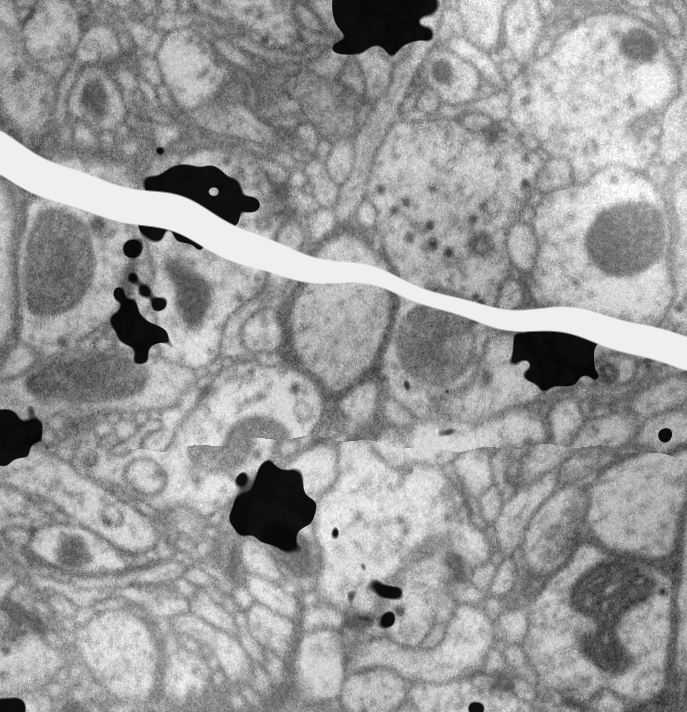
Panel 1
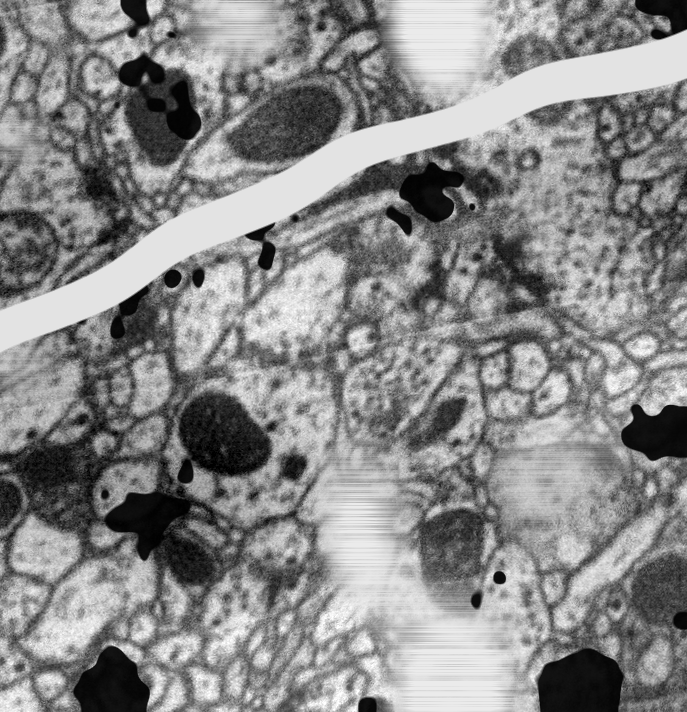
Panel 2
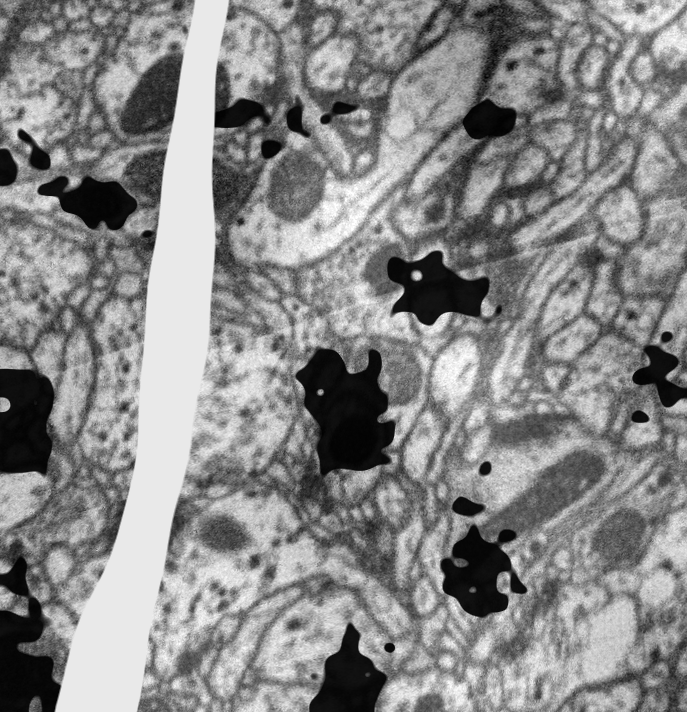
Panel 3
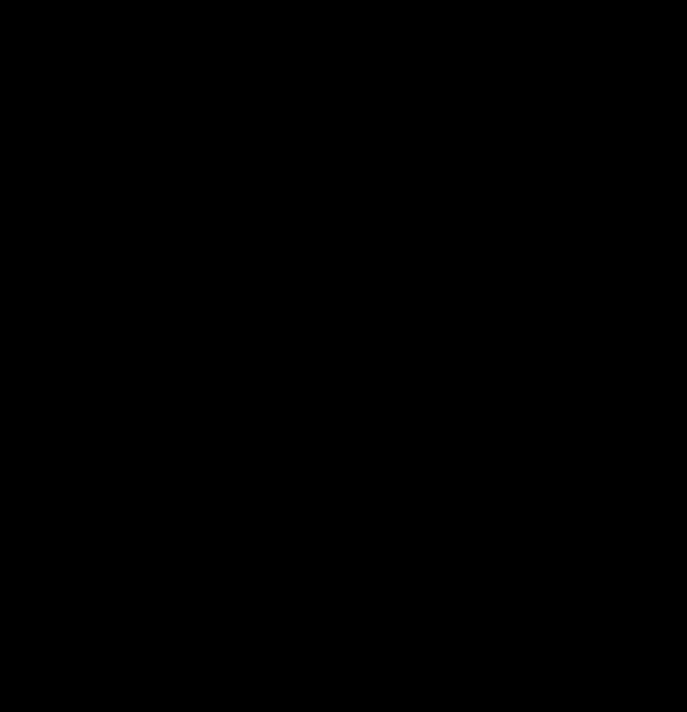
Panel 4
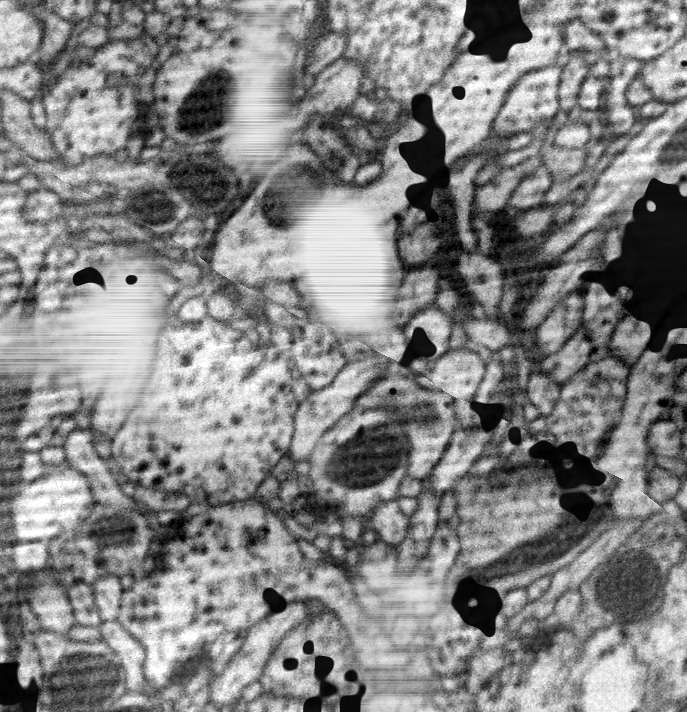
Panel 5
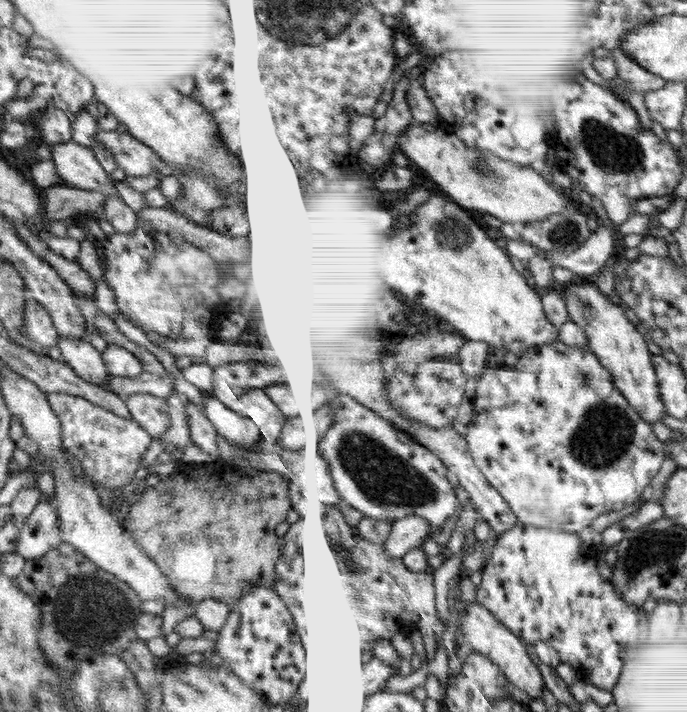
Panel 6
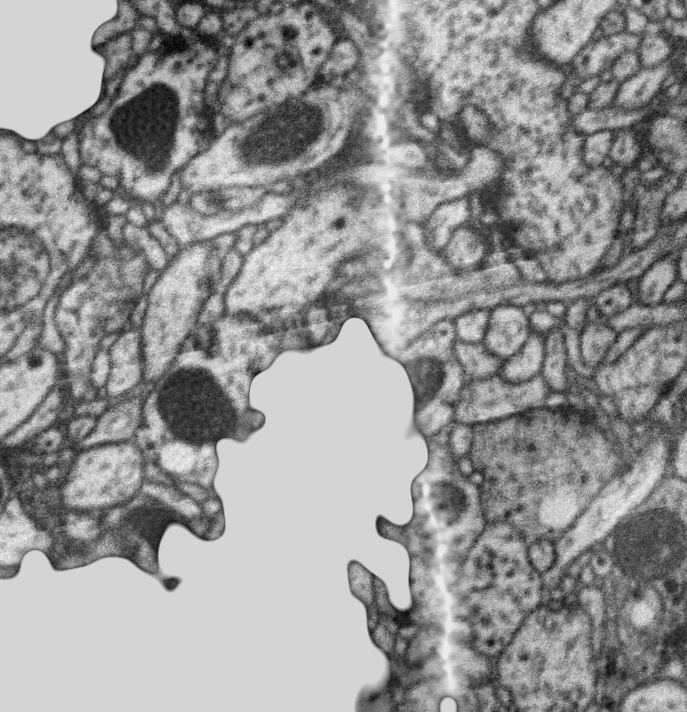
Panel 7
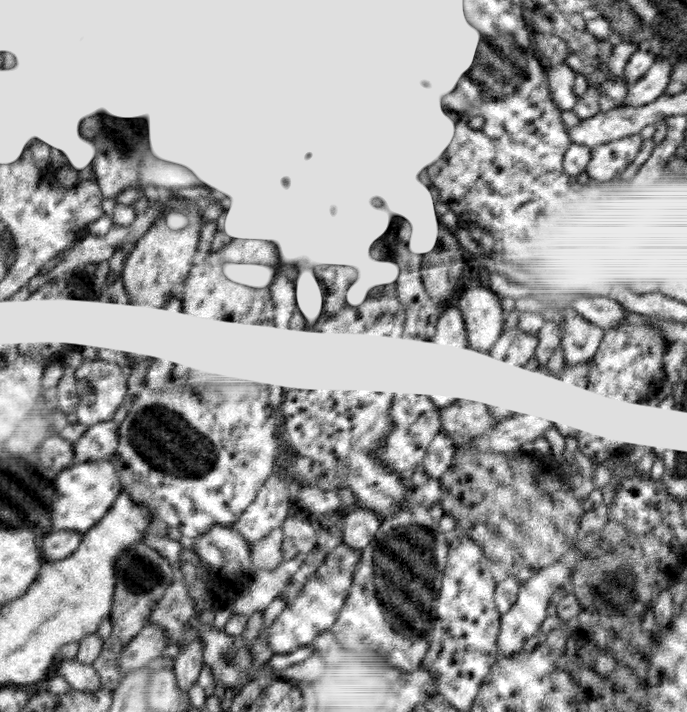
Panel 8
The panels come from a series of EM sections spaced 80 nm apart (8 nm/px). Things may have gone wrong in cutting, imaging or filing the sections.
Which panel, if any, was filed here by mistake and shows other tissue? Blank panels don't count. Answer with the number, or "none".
1

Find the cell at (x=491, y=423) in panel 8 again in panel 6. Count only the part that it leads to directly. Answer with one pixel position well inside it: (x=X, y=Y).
(x=298, y=432)

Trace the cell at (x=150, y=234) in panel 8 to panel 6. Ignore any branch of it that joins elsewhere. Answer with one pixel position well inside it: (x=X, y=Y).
(x=609, y=333)

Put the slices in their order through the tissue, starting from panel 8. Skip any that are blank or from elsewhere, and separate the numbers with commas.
8, 2, 7, 6, 5, 3

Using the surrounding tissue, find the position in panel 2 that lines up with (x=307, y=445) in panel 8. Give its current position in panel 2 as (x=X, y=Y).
(x=362, y=436)

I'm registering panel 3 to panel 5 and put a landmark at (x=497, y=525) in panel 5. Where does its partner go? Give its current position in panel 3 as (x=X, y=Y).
(x=484, y=487)

